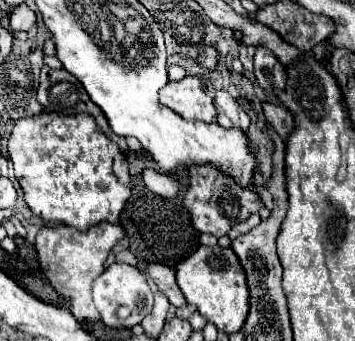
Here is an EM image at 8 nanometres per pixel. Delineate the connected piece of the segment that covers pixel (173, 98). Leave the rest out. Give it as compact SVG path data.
M185 76L179 82L169 82L159 92L161 104L191 122L215 122L215 90L201 76Z

